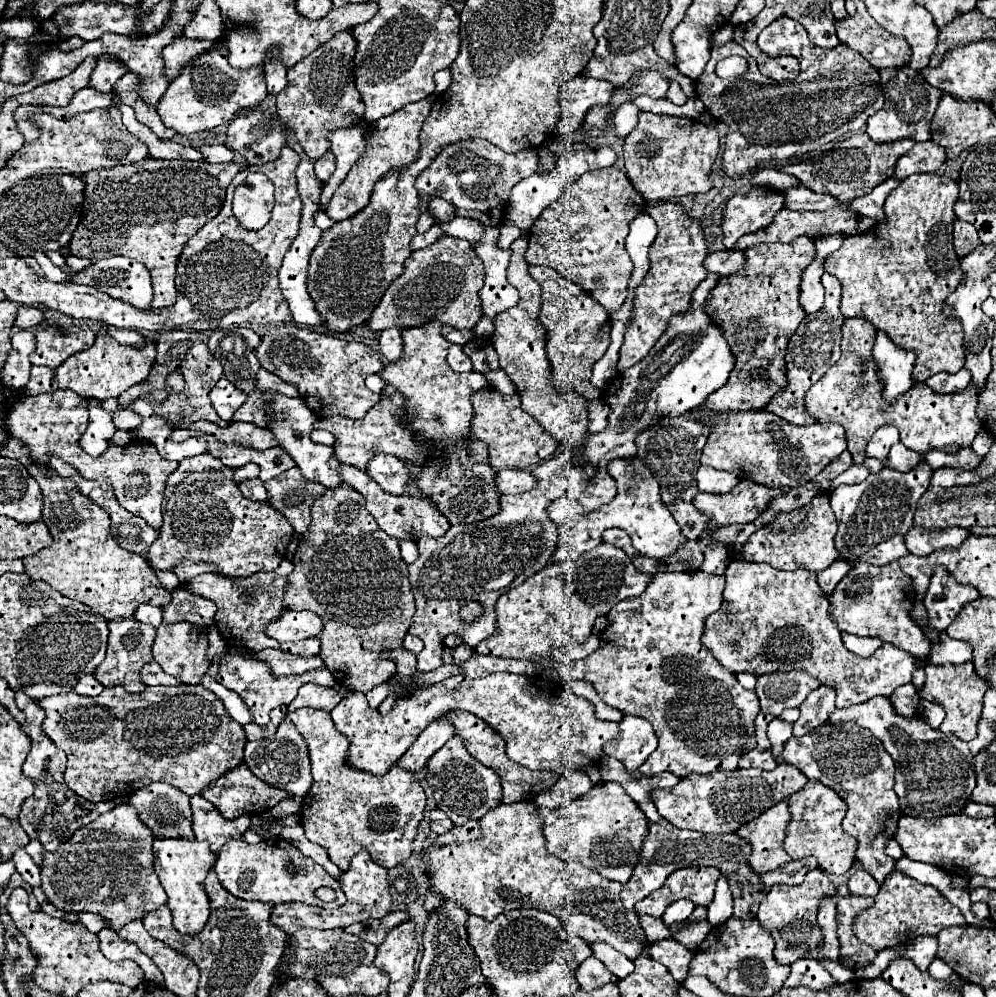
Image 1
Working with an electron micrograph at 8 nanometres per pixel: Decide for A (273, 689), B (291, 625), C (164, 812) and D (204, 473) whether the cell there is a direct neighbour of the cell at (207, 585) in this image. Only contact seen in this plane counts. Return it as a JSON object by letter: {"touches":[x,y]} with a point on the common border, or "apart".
{"A":{"touches":[241,648]},"B":{"touches":[267,625]},"C":"apart","D":{"touches":[252,574]}}

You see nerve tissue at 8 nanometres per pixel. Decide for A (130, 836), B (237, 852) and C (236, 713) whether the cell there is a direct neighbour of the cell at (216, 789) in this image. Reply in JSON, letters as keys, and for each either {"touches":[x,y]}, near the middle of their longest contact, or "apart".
{"A":"apart","B":"apart","C":"apart"}

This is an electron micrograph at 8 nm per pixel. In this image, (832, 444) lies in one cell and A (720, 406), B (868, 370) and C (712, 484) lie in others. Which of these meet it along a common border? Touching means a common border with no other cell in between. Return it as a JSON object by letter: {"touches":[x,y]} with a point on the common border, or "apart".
{"A":{"touches":[730,411]},"B":{"touches":[839,424]},"C":{"touches":[721,470]}}

